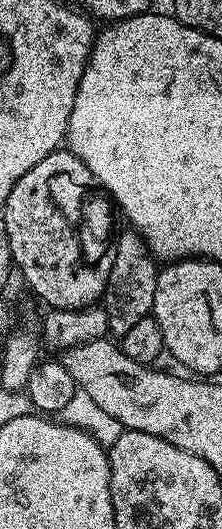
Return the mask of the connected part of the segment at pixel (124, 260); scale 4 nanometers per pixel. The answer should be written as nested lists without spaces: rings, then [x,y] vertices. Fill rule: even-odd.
[[[133,230],[125,231],[119,231],[114,241],[116,258],[112,258],[112,274],[108,274],[106,291],[100,301],[101,307],[108,314],[110,332],[118,338],[128,334],[128,330],[132,330],[132,326],[136,326],[140,318],[153,313],[156,282],[160,271],[155,257],[150,255],[150,249],[142,237]]]

